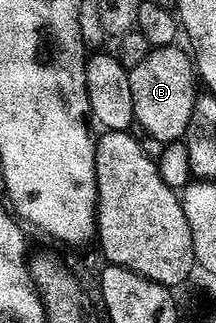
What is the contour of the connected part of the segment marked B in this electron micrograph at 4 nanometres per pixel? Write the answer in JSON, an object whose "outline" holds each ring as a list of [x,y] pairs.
{"outline":[[[177,44],[151,48],[144,63],[129,70],[137,128],[142,128],[159,143],[181,142],[185,138],[194,112],[194,102],[200,94],[200,78],[194,58],[185,48],[178,48]]]}

